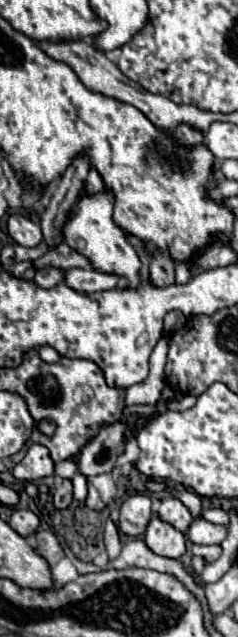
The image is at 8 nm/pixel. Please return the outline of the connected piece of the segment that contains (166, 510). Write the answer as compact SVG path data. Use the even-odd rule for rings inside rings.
M163 499L163 501L159 501L159 505L157 505L157 515L159 515L165 523L173 525L173 527L175 527L177 531L181 531L181 533L185 533L185 531L189 529L191 521L193 521L189 509L187 509L179 499Z

